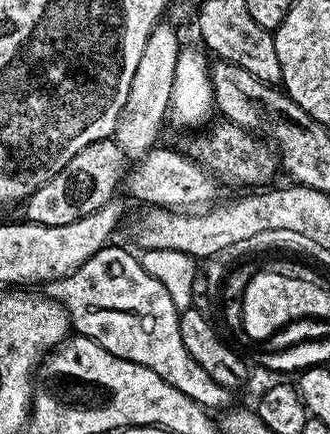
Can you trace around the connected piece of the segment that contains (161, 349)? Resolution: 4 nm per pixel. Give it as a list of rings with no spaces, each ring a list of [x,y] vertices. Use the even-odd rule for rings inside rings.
[[[114,245],[103,246],[100,252],[96,252],[88,261],[80,264],[80,268],[76,268],[65,278],[55,278],[53,282],[45,283],[45,293],[55,298],[68,312],[71,327],[81,337],[90,338],[96,344],[100,344],[100,348],[112,352],[112,356],[135,362],[156,372],[156,376],[172,384],[172,388],[184,392],[184,396],[196,400],[211,412],[218,412],[229,407],[232,392],[227,386],[216,384],[216,380],[212,380],[212,376],[208,376],[208,372],[204,372],[204,368],[200,368],[200,364],[196,364],[192,356],[188,356],[188,348],[184,348],[184,340],[180,340],[180,328],[178,327],[180,312],[172,304],[172,296],[164,292],[164,284],[148,276],[148,272],[144,272],[141,261],[135,255],[133,258],[128,251],[121,250],[120,247]]]

